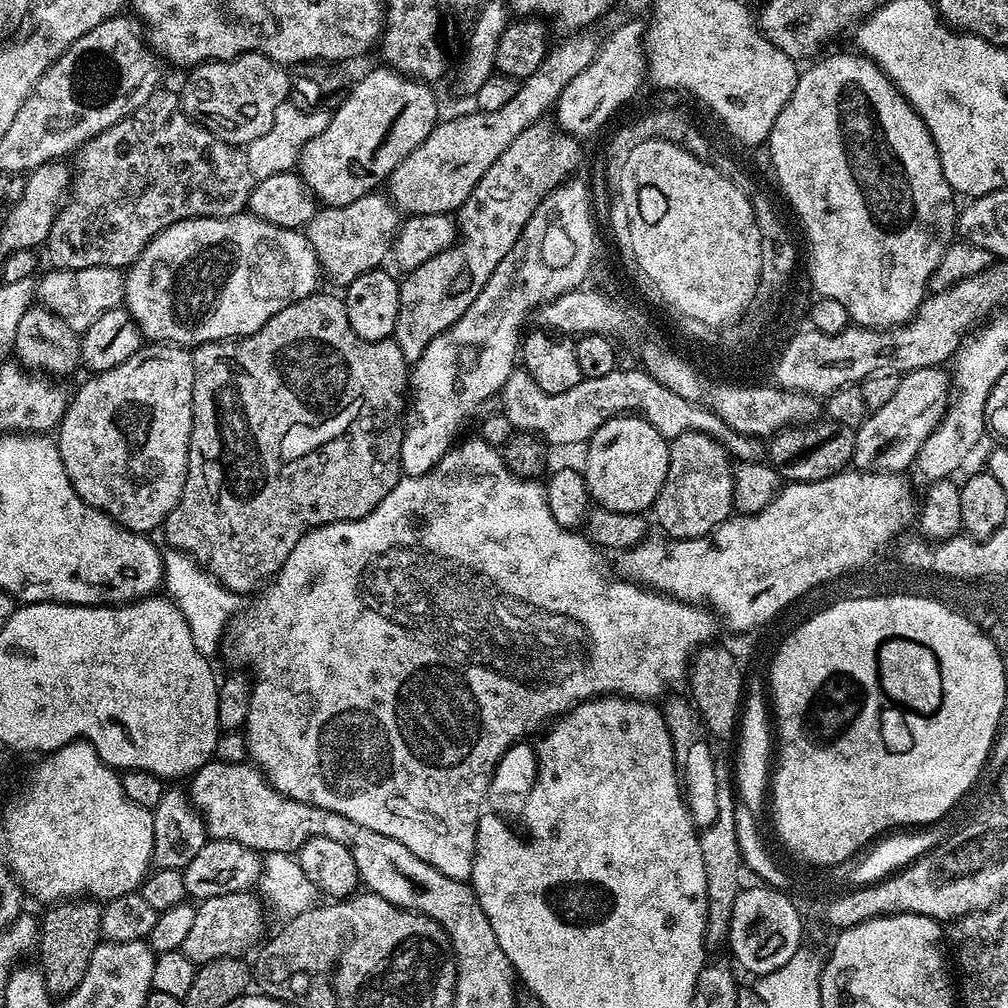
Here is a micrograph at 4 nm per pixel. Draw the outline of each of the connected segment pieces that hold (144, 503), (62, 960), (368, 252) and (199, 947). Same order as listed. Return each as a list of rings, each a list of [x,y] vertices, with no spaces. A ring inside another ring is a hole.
[[[148,342],[130,358],[126,358],[126,362],[114,366],[114,370],[98,372],[87,378],[89,380],[77,392],[71,393],[68,409],[58,429],[62,466],[66,466],[66,474],[76,493],[90,506],[106,513],[111,520],[117,520],[122,527],[130,529],[131,532],[152,534],[152,531],[155,528],[157,531],[163,525],[164,519],[176,509],[176,503],[182,498],[182,490],[188,477],[188,446],[192,443],[192,387],[194,386],[194,362],[191,351],[178,344]]]
[[[68,898],[56,902],[44,916],[44,924],[38,928],[38,952],[40,961],[38,967],[44,976],[46,990],[53,998],[69,996],[86,978],[86,970],[90,966],[90,958],[96,945],[101,943],[100,914],[101,905],[91,898]]]
[[[369,194],[350,202],[346,206],[321,207],[314,214],[314,218],[306,225],[308,245],[314,250],[314,254],[320,263],[320,271],[325,277],[328,276],[339,286],[347,286],[367,272],[375,272],[381,267],[383,260],[387,261],[390,249],[397,232],[402,227],[402,213],[391,199],[384,194]]]
[[[251,891],[218,894],[214,898],[199,901],[195,909],[194,923],[188,931],[182,951],[186,954],[186,958],[190,958],[197,966],[214,958],[243,957],[244,951],[252,947],[255,949],[265,935],[263,932],[266,908],[261,897]]]

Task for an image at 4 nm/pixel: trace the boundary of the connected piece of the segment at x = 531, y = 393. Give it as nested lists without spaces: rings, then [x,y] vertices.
[[[617,367],[616,371],[602,378],[580,379],[578,386],[562,394],[550,394],[534,382],[527,370],[514,370],[505,382],[502,395],[503,415],[510,418],[513,429],[535,432],[549,445],[583,445],[608,420],[631,414],[649,420],[665,438],[675,438],[687,432],[712,436],[720,441],[737,461],[752,462],[760,452],[761,441],[754,436],[736,432],[703,402],[690,402],[674,390],[666,390],[649,372],[636,368]]]

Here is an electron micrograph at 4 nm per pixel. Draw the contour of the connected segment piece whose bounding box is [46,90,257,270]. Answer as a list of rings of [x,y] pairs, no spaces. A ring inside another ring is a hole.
[[[159,90],[150,94],[142,106],[133,113],[122,118],[118,123],[110,126],[105,132],[98,133],[92,140],[86,141],[75,153],[76,170],[74,166],[74,179],[70,184],[70,195],[66,203],[56,215],[56,221],[50,226],[50,234],[46,241],[46,249],[52,255],[52,260],[57,269],[69,268],[70,270],[82,270],[83,268],[118,268],[127,269],[142,254],[144,247],[156,237],[159,232],[166,230],[179,220],[199,220],[201,216],[234,216],[243,213],[248,207],[248,199],[252,193],[252,187],[256,185],[257,178],[250,174],[250,162],[247,151],[235,144],[227,144],[218,139],[210,130],[206,130],[201,124],[195,124],[180,104],[179,95],[175,91],[165,92]]]

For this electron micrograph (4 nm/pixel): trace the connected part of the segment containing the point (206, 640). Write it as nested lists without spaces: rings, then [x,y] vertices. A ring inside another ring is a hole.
[[[165,543],[160,553],[164,563],[163,587],[167,595],[175,601],[178,610],[186,618],[190,626],[190,638],[194,638],[194,646],[205,656],[212,658],[220,652],[220,641],[224,639],[224,630],[229,620],[238,611],[237,593],[230,591],[212,575],[190,554],[178,550],[173,544]]]

